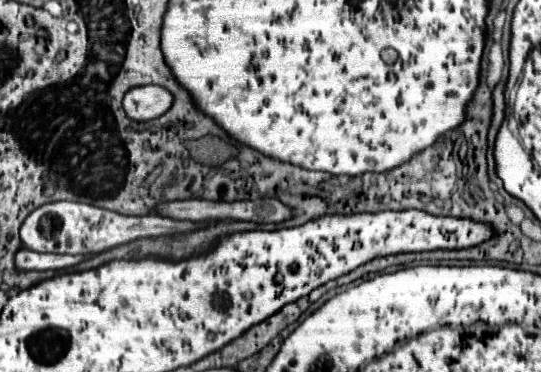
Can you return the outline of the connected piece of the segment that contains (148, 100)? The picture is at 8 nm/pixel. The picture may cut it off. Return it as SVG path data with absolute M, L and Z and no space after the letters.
M136 86L124 96L124 112L130 120L146 122L162 116L172 106L172 94L162 86Z

